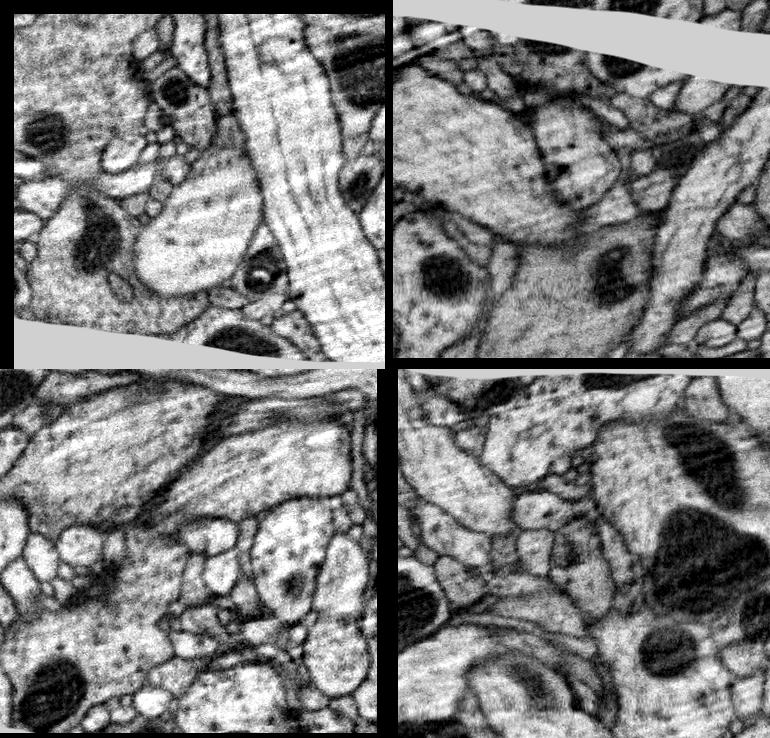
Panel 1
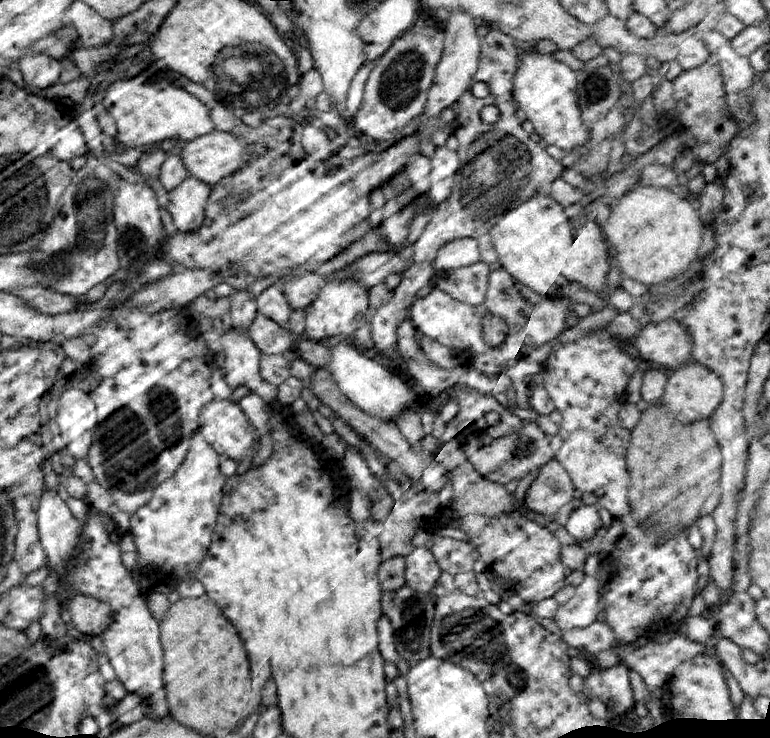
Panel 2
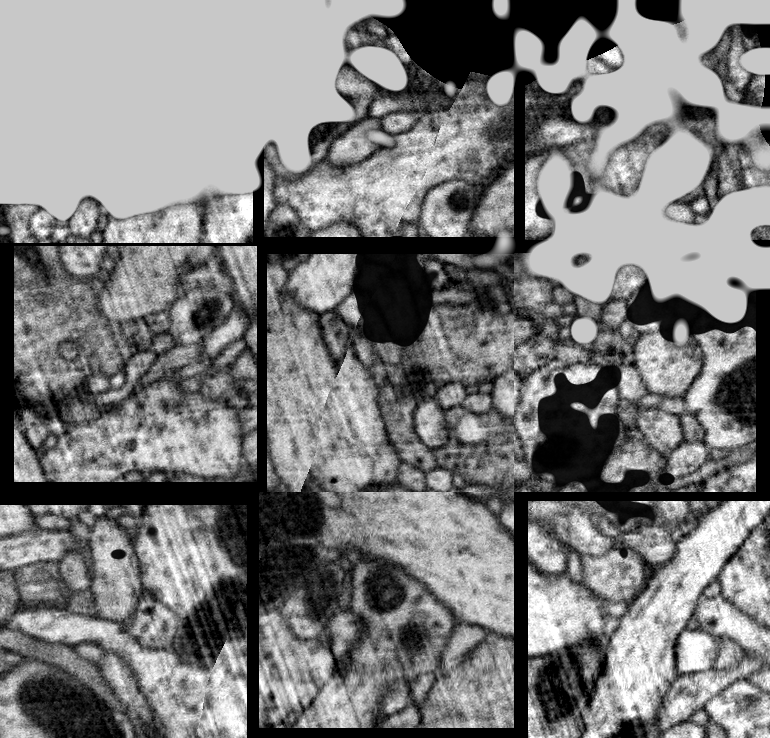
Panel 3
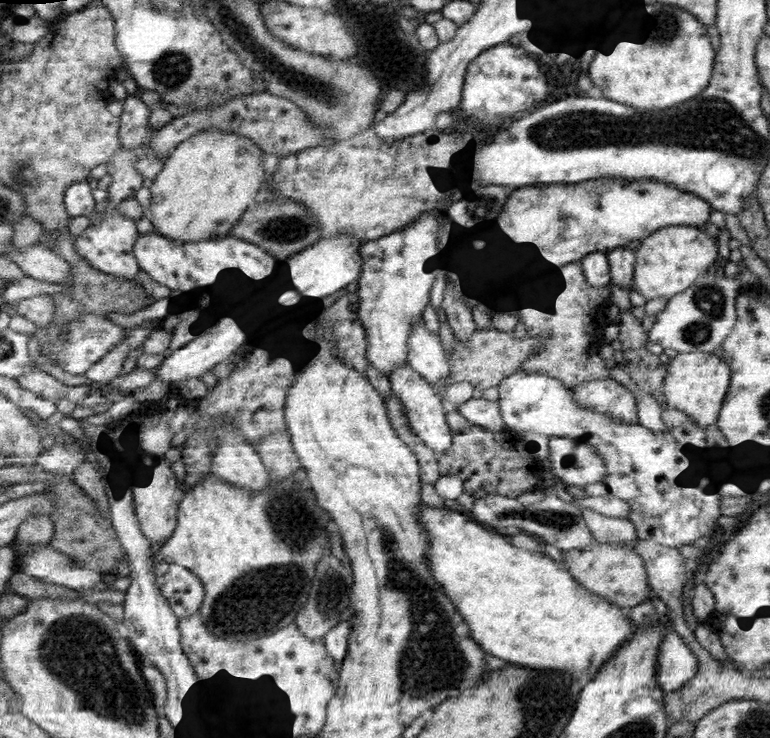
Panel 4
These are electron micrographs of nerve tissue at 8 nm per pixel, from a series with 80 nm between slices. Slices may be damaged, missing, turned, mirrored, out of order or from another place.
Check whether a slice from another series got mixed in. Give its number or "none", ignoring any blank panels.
2

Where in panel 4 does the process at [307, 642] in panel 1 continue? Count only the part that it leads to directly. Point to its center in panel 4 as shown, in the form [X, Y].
[696, 384]

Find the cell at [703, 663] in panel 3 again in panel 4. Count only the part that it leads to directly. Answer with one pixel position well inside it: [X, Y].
[675, 664]

